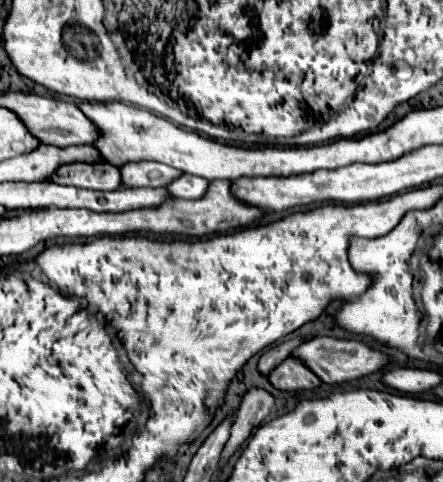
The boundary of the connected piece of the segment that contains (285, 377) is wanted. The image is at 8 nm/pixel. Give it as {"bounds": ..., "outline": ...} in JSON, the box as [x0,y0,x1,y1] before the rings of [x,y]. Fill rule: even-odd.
{"bounds":[269,356,321,390],"outline":[[[289,356],[277,368],[271,370],[269,380],[279,390],[303,390],[303,388],[317,388],[321,380],[305,366],[303,360]]]}

